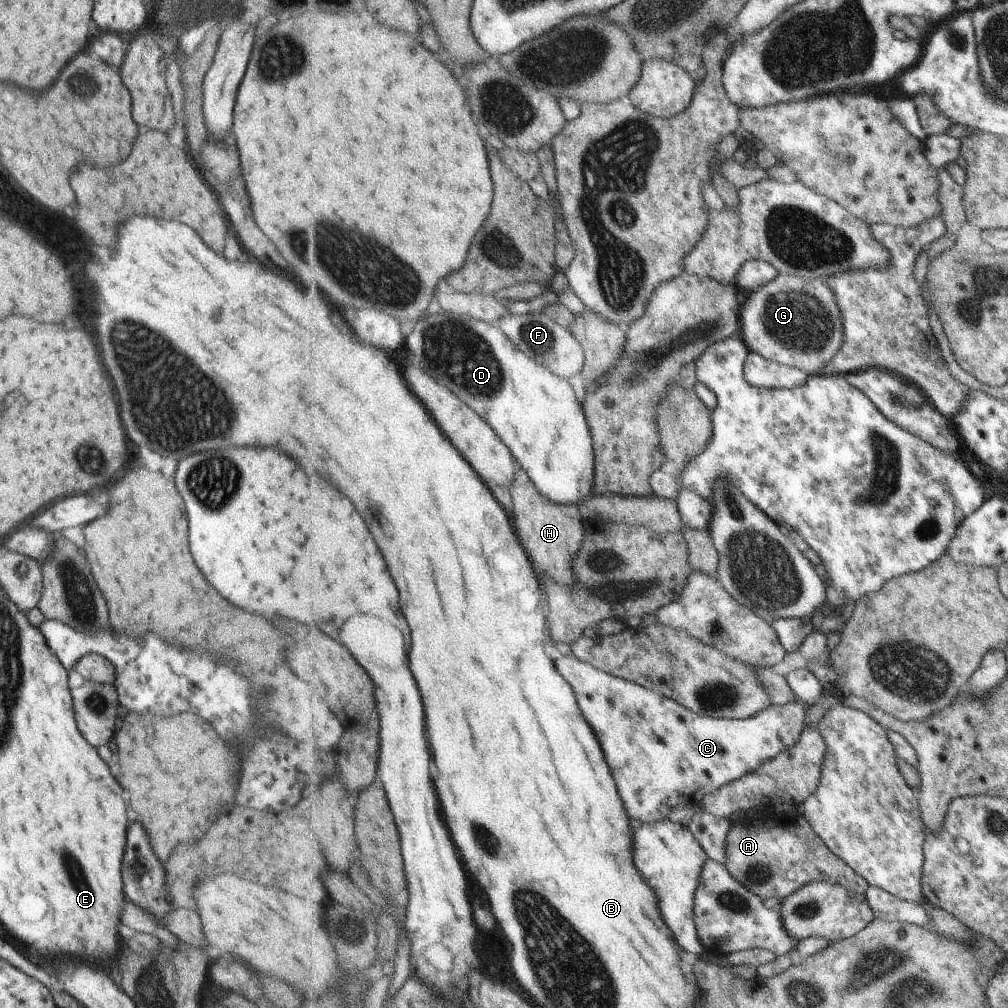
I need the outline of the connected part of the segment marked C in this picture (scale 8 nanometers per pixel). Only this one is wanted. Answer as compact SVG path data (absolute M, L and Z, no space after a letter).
M576 654L559 659L559 672L575 688L579 696L579 706L583 708L587 722L594 728L601 742L607 764L618 784L631 818L639 824L655 824L667 819L676 804L687 802L700 806L703 799L726 784L741 780L755 772L763 763L774 759L781 751L795 746L803 729L810 722L810 708L828 691L823 688L817 676L811 670L795 670L787 676L796 700L788 705L771 705L767 710L748 719L720 719L712 715L702 715L688 709L679 701L669 698L654 689L648 689L636 681L627 680L617 674L607 672L588 661L583 661Z

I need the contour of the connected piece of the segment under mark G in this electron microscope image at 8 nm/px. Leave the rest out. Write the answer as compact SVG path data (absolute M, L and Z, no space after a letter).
M779 274L771 282L749 296L741 310L742 328L740 332L750 351L758 352L769 360L775 360L784 365L800 368L809 375L821 375L827 372L826 366L839 351L842 351L846 328L838 296L831 285L822 279L806 279L804 276Z

